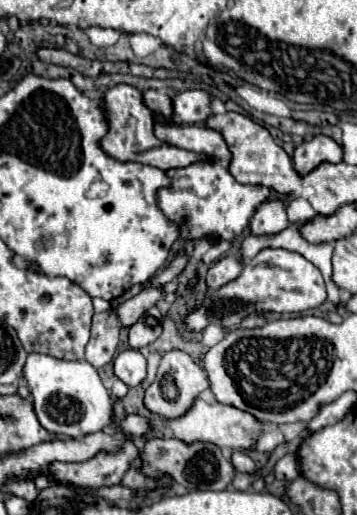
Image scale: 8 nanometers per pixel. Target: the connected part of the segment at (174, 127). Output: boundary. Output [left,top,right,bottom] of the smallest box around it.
[154,89,270,241]

